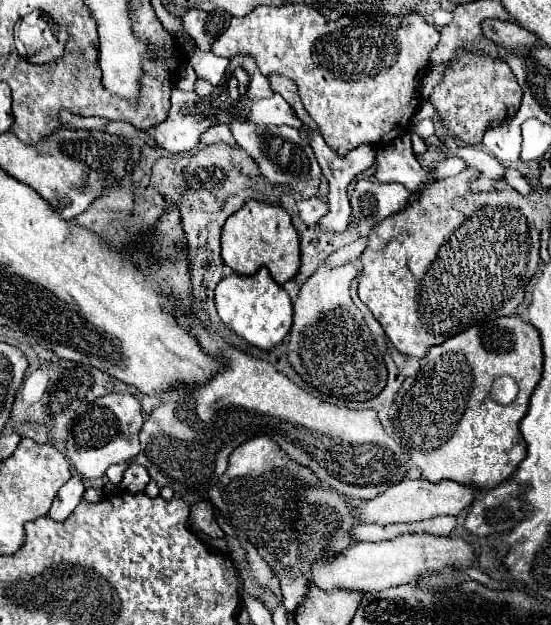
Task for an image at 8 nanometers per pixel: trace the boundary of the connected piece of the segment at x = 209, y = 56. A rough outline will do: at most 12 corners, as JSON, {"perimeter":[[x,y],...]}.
{"perimeter":[[197,49],[189,63],[199,77],[219,85],[229,59]]}

